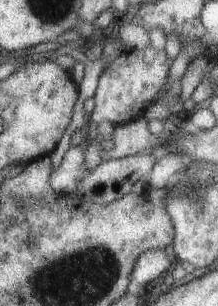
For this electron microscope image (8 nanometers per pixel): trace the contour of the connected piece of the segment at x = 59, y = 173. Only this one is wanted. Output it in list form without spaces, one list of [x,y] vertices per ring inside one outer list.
[[[70,146],[64,153],[57,170],[49,175],[49,186],[57,196],[73,196],[76,194],[77,182],[87,176],[89,170],[83,167],[84,152],[80,146]]]

